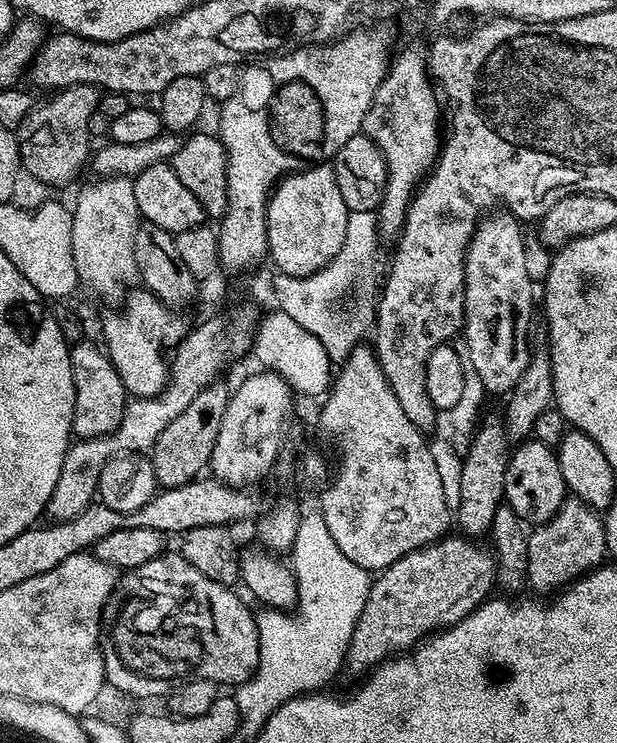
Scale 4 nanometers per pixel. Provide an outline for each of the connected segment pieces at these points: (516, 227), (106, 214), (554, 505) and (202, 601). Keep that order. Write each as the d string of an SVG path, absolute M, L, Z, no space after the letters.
M501 212L487 219L485 217L476 227L475 234L472 236L471 242L468 244L467 254L464 256L464 326L462 329L462 341L466 344L464 349L467 363L476 374L477 383L483 385L487 393L507 395L511 392L514 385L517 384L519 378L525 373L532 357L532 350L528 344L528 332L530 330L530 322L532 320L532 312L534 310L534 288L532 280L528 272L528 262L526 260L526 250L524 248L524 240L522 238L521 223L514 215L509 212Z
M105 176L88 184L71 209L73 218L73 256L79 287L90 295L116 305L129 289L128 283L138 276L134 258L134 238L142 217L134 198L132 180L126 176Z
M528 438L515 447L511 449L508 458L504 504L526 522L533 525L545 524L563 506L566 499L562 466L558 466L558 458L551 444Z
M171 550L165 551L158 558L154 558L150 562L146 562L142 566L138 566L137 568L127 569L127 571L125 571L123 575L119 577L119 580L116 584L116 588L110 594L108 601L105 602L104 606L103 619L102 619L102 651L105 660L105 681L107 681L107 683L111 686L113 684L113 686L116 687L118 691L125 692L125 694L128 696L133 696L133 698L136 700L150 699L152 696L152 687L154 687L155 684L162 683L163 680L176 680L176 679L184 680L180 682L188 682L193 680L202 680L205 682L211 682L211 680L213 680L213 682L216 684L232 684L231 686L239 686L241 684L246 683L246 681L250 677L255 676L256 667L258 666L258 662L260 661L260 647L258 646L258 634L260 632L256 628L256 616L254 615L254 612L251 612L251 610L248 609L247 606L244 605L243 602L240 601L239 598L236 597L234 593L232 593L232 591L233 589L229 587L229 585L220 584L217 581L212 581L210 578L206 578L205 574L202 574L201 571L196 570L194 566L192 566L184 556L182 556L181 554L177 554L175 551L174 553L172 553Z

